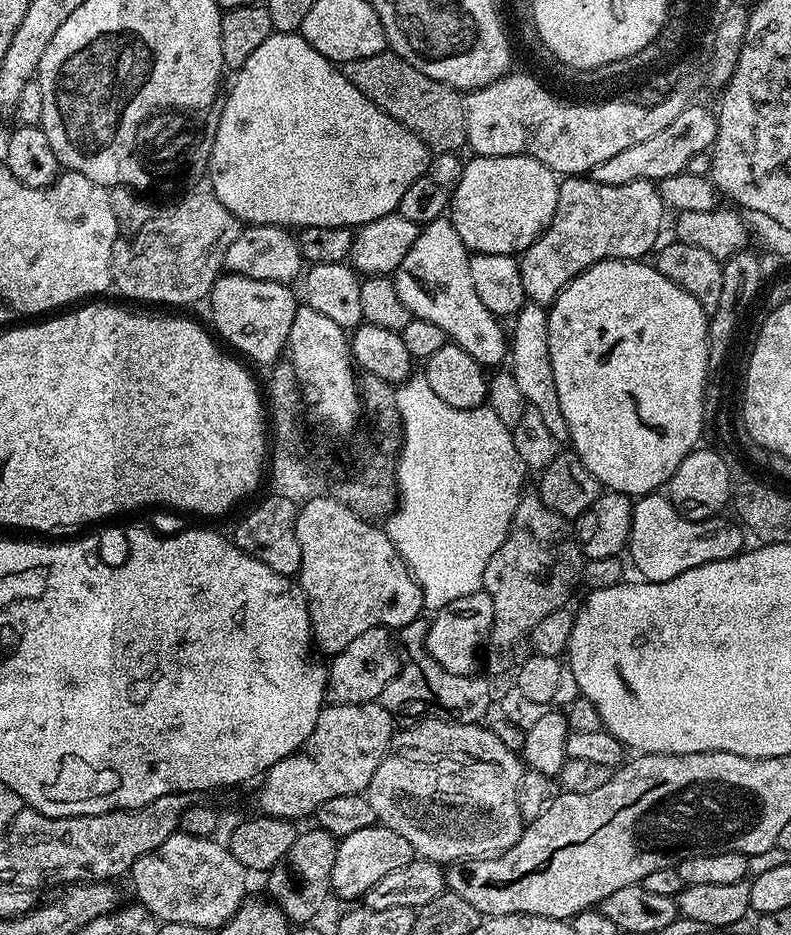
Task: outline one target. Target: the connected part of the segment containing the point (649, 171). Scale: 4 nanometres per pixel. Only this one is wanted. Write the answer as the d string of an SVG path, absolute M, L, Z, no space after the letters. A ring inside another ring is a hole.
M692 102L678 114L678 118L674 118L674 122L670 122L670 126L658 130L654 138L646 138L646 142L637 142L627 150L621 150L620 153L606 158L606 162L598 162L598 166L591 170L590 179L602 182L602 186L626 186L626 182L639 180L658 182L662 178L670 178L685 171L690 158L709 151L714 141L716 112Z

